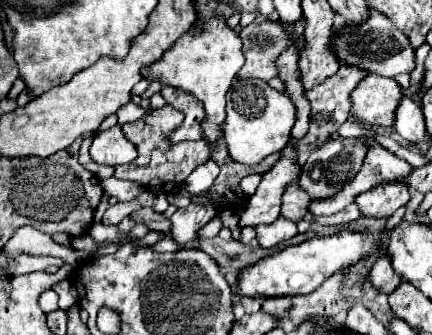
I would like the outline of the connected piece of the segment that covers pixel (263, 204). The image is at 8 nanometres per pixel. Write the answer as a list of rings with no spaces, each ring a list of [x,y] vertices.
[[[287,144],[281,152],[279,162],[263,176],[257,192],[249,196],[247,210],[239,216],[245,218],[245,226],[271,224],[279,218],[281,196],[285,192],[285,186],[299,174],[299,170],[301,168],[297,164],[297,150]]]

